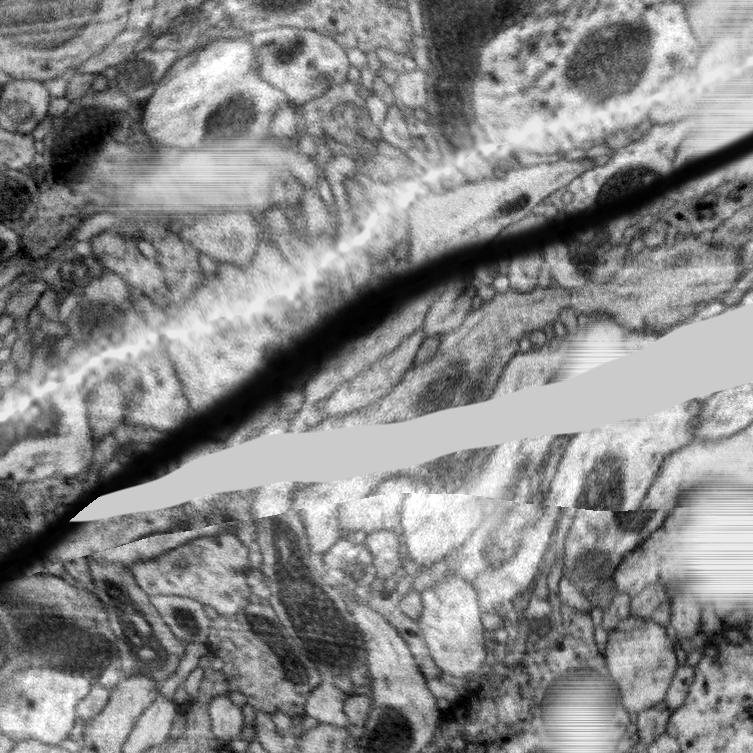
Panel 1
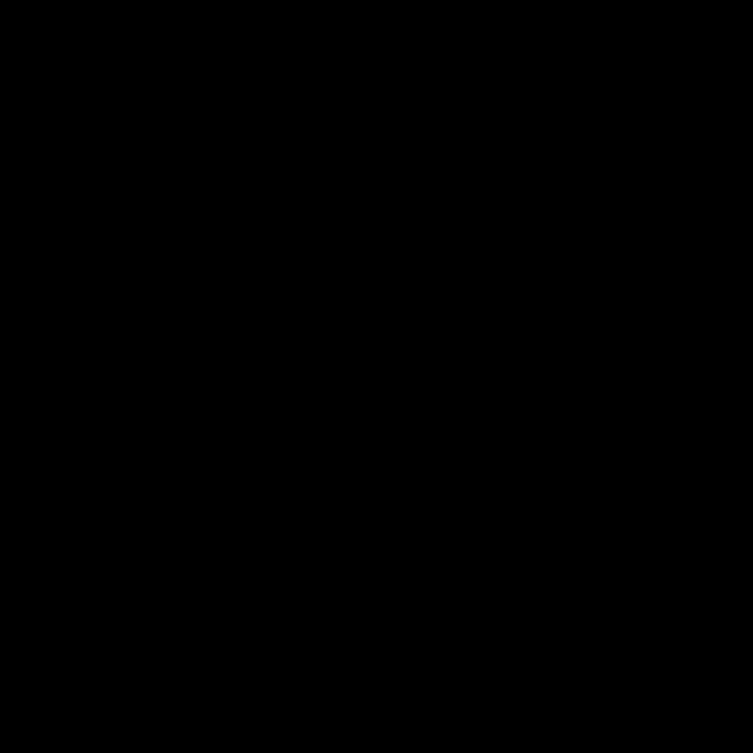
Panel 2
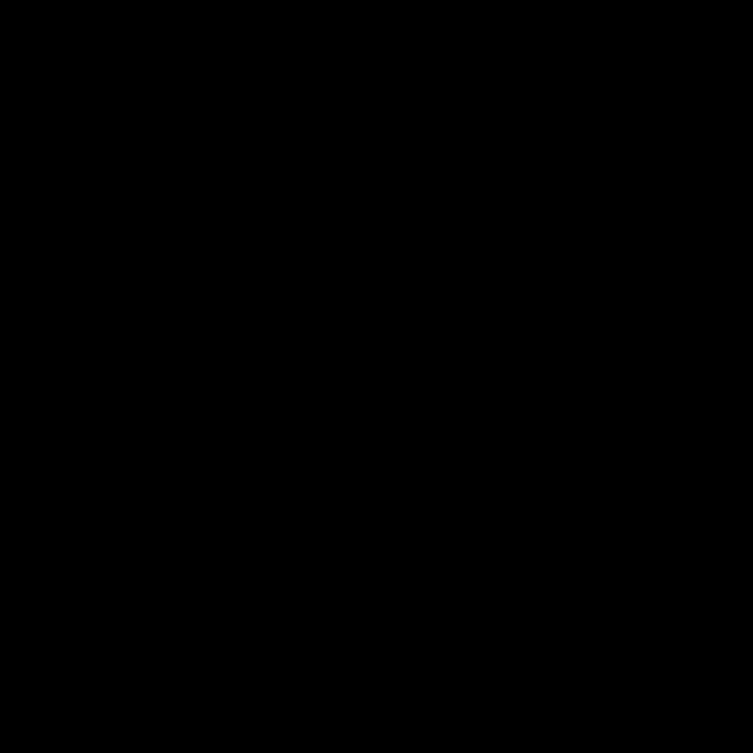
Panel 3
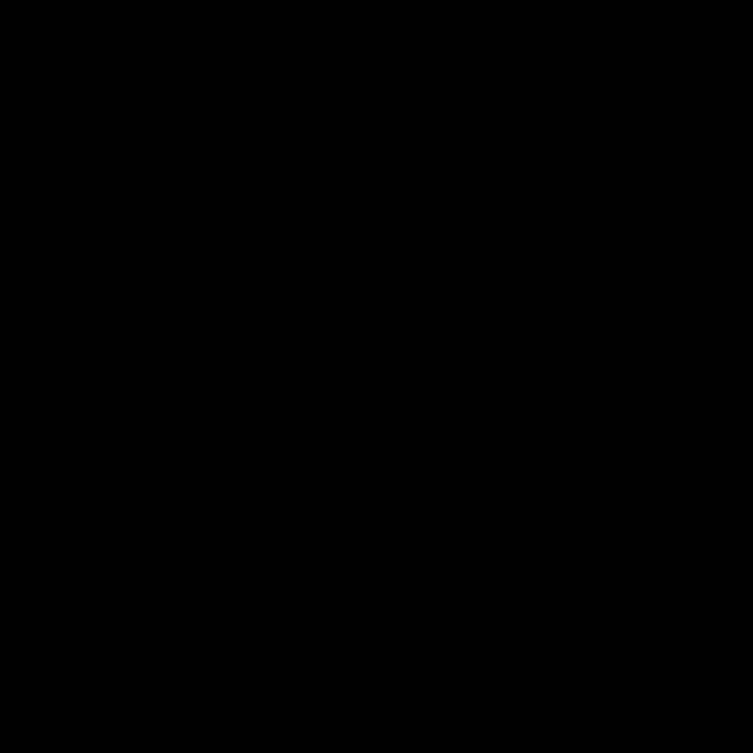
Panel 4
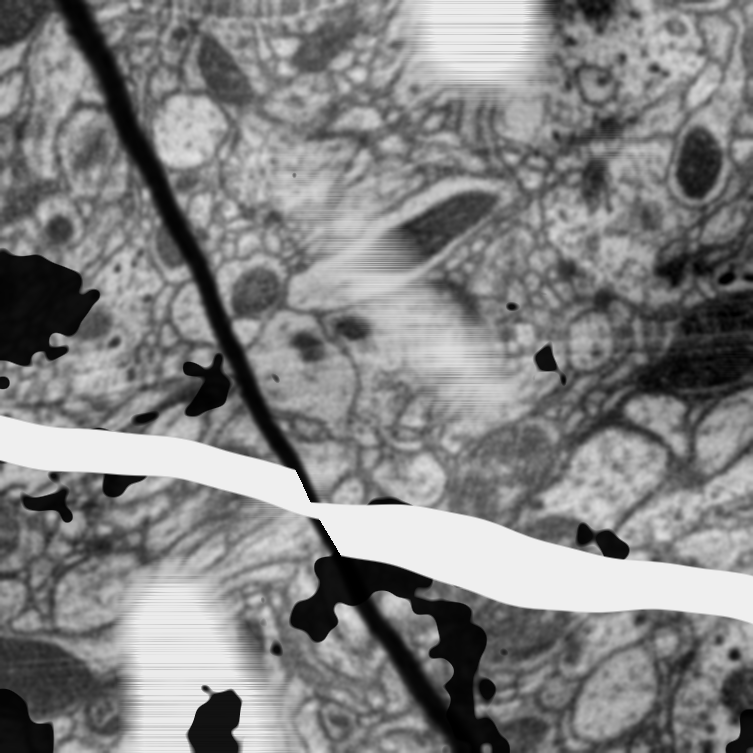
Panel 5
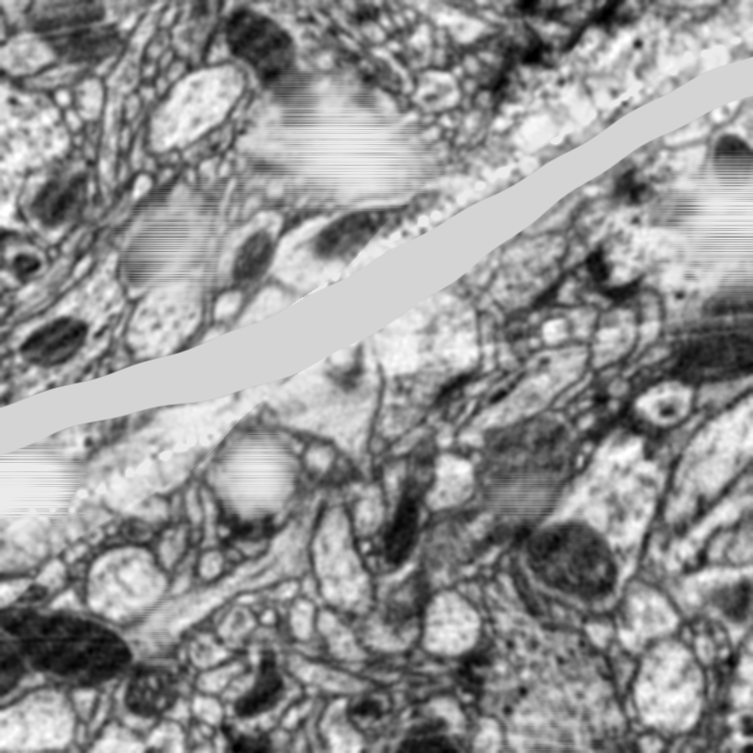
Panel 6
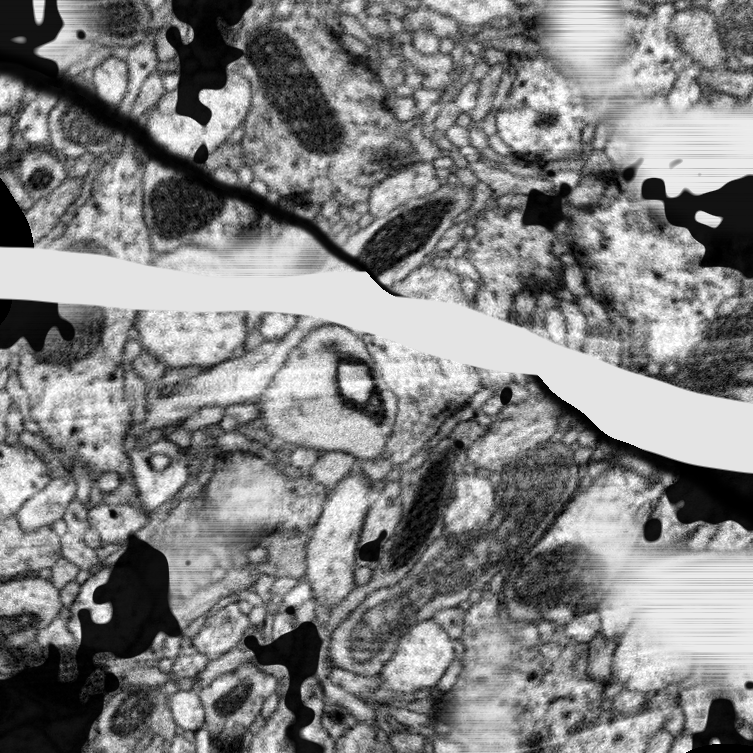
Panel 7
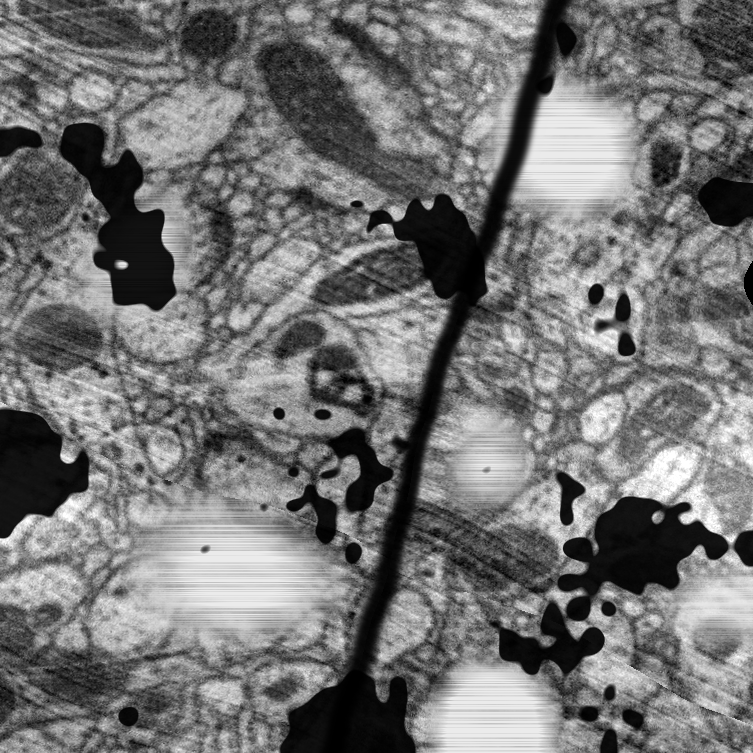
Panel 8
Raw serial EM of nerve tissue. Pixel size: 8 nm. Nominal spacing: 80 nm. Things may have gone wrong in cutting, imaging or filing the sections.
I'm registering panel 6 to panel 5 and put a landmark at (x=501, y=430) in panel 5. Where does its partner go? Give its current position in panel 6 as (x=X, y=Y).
(x=523, y=421)

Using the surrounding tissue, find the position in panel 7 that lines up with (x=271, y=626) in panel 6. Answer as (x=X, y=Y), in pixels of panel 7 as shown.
(x=256, y=624)

